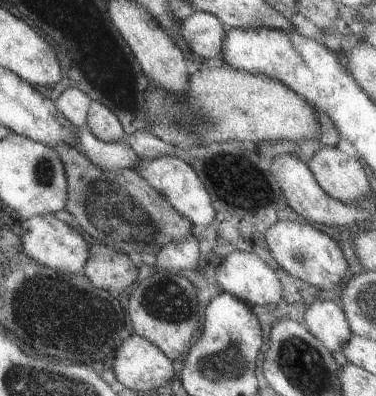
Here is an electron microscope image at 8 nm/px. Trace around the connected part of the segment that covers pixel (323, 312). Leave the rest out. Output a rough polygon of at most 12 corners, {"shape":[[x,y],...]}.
{"shape":[[313,301],[303,324],[330,352],[353,334],[333,301]]}

